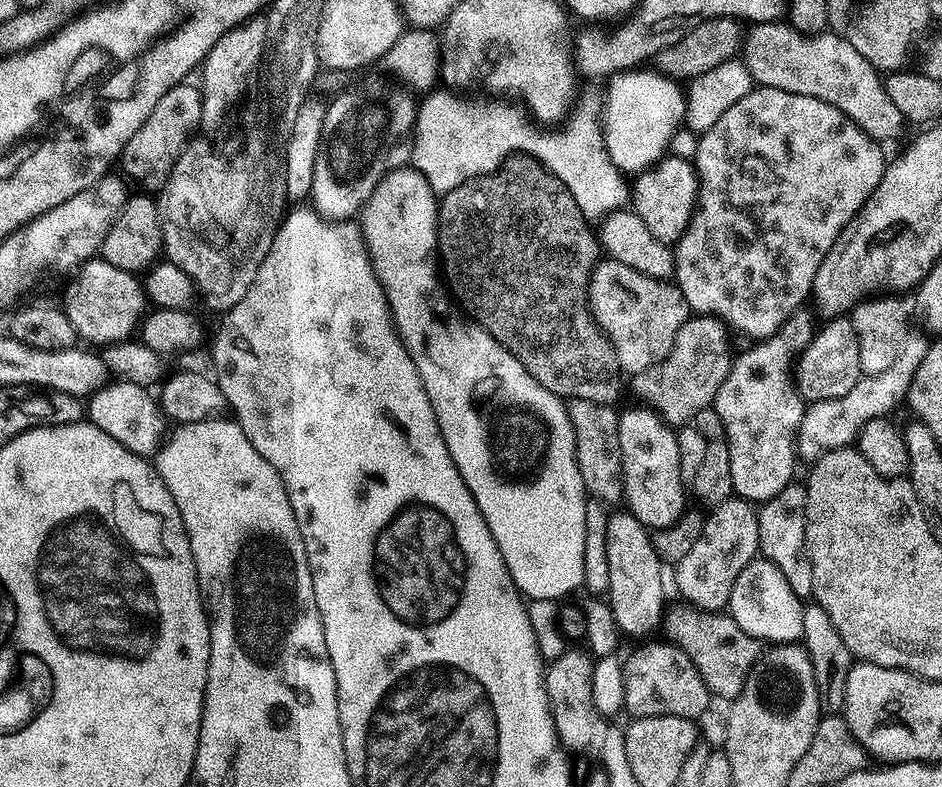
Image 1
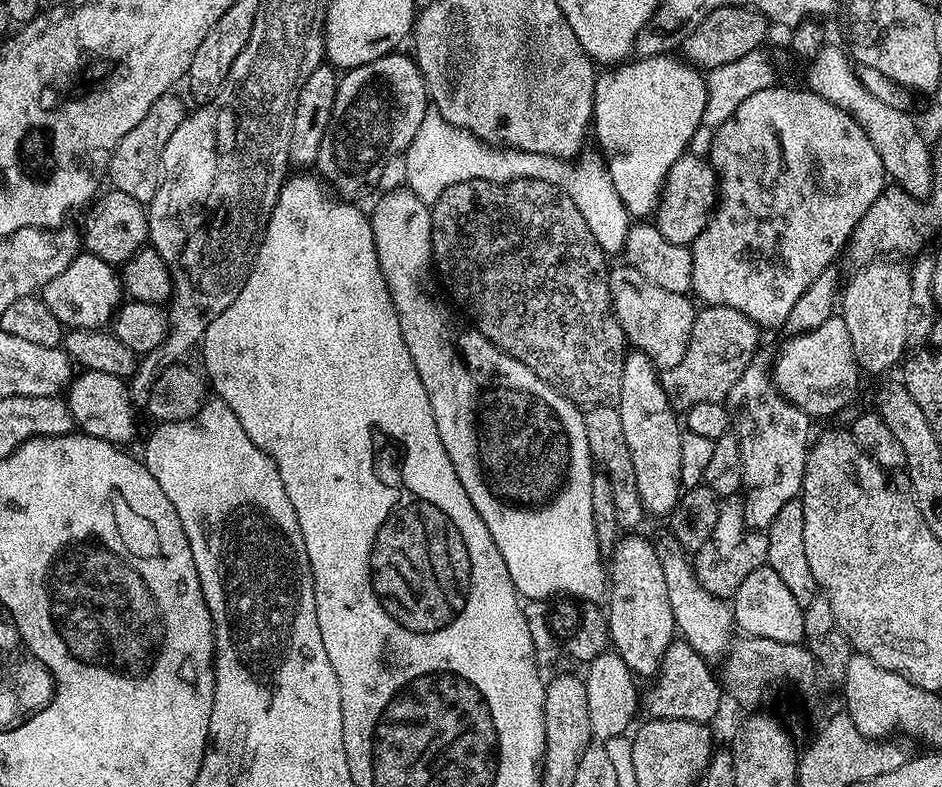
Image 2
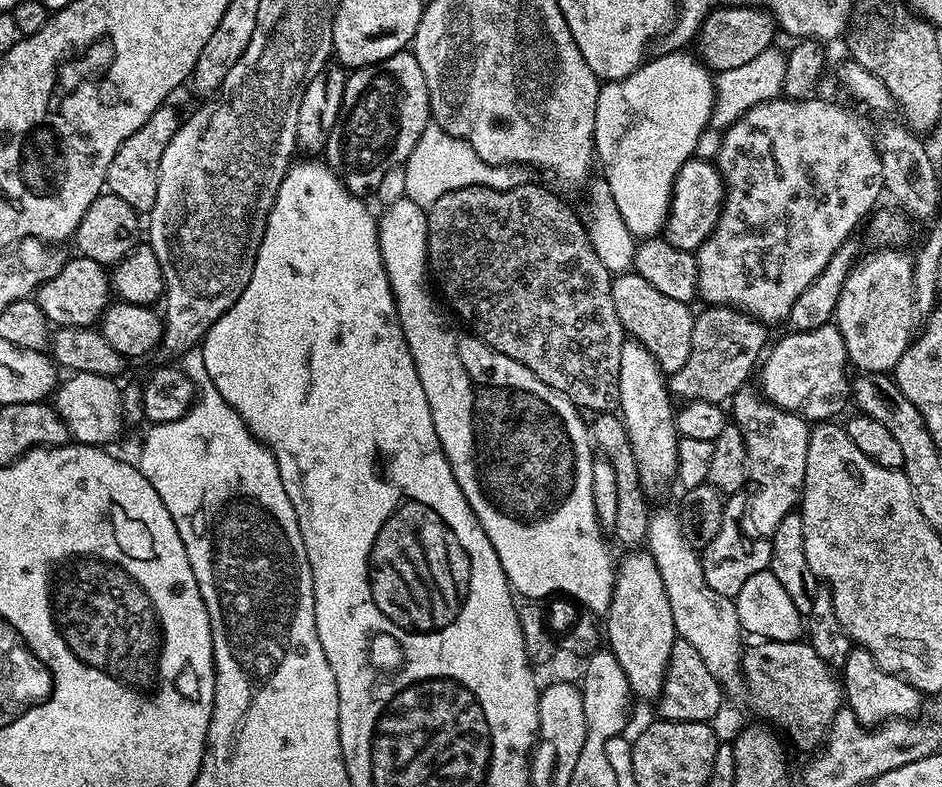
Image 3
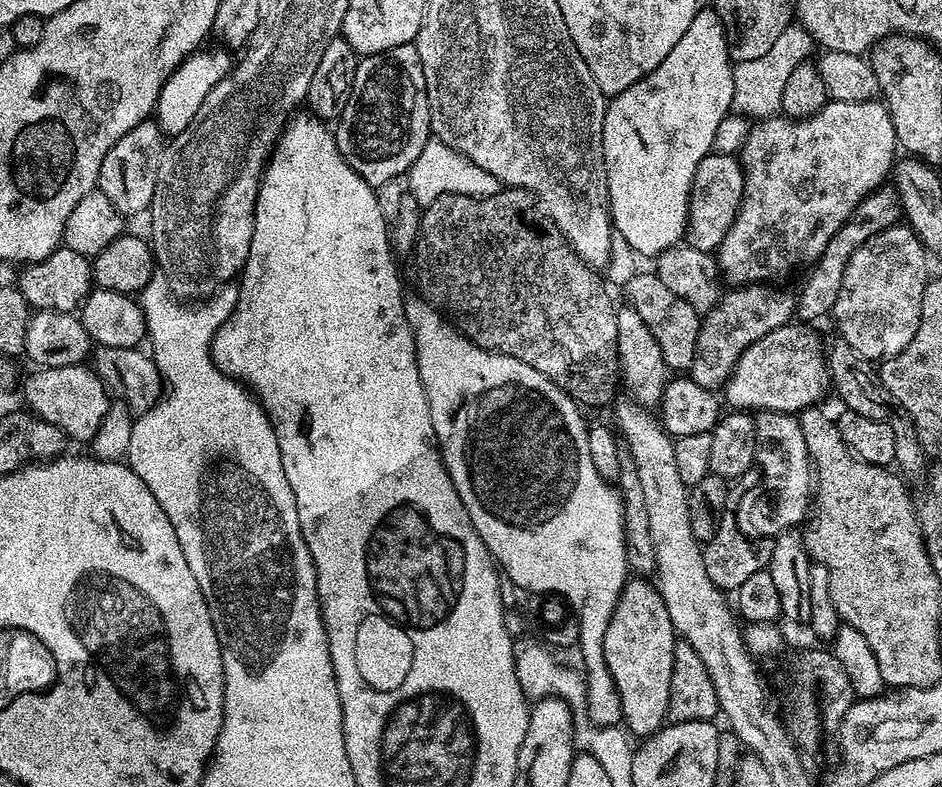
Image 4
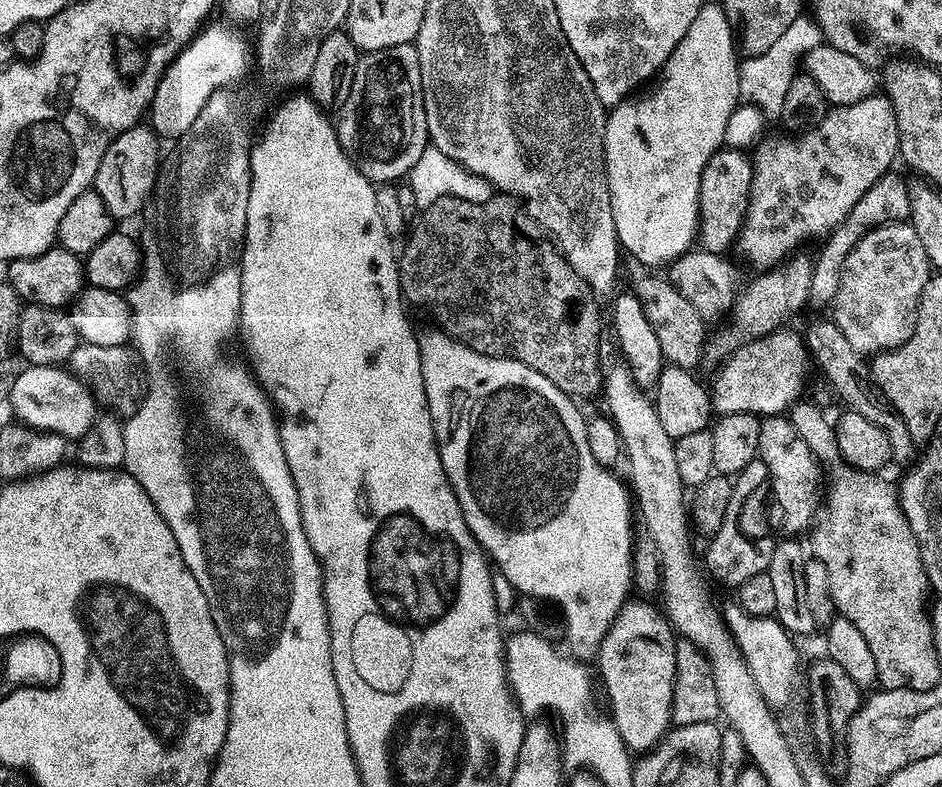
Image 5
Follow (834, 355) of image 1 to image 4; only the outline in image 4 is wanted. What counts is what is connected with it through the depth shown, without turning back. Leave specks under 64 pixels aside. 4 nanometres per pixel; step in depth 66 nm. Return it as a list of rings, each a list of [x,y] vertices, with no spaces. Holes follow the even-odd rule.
[[[789,322],[758,338],[758,342],[754,342],[738,358],[736,369],[722,389],[723,403],[732,410],[793,414],[819,405],[819,400],[830,392],[828,357],[825,345],[820,345],[819,338],[808,328],[811,327],[800,322]]]

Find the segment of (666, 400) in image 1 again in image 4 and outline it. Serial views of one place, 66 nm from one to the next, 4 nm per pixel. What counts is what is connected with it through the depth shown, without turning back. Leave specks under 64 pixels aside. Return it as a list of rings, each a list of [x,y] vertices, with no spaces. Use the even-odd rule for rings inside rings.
[[[752,284],[725,291],[719,303],[703,313],[698,346],[690,369],[690,378],[698,382],[698,386],[723,389],[736,369],[741,354],[754,342],[758,342],[758,338],[770,334],[770,330],[778,330],[793,319],[796,296],[788,292],[768,293],[768,290],[763,284]]]

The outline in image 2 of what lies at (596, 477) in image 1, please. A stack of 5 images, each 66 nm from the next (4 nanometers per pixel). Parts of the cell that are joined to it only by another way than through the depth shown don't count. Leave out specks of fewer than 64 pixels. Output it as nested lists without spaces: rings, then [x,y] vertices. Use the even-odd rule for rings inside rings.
[[[598,404],[584,412],[584,426],[588,435],[588,445],[595,467],[607,476],[614,490],[614,510],[621,526],[636,530],[646,513],[642,498],[638,498],[638,481],[634,478],[634,461],[630,459],[630,446],[626,446],[626,434],[622,430],[622,418],[619,407],[612,404]]]

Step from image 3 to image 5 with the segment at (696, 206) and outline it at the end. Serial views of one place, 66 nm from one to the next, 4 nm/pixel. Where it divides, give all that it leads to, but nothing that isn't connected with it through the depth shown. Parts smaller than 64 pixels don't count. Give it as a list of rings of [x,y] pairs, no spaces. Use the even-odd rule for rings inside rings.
[[[721,147],[706,162],[700,179],[700,226],[698,244],[710,252],[727,253],[727,248],[737,243],[744,218],[748,214],[748,199],[752,193],[752,165],[747,151]]]

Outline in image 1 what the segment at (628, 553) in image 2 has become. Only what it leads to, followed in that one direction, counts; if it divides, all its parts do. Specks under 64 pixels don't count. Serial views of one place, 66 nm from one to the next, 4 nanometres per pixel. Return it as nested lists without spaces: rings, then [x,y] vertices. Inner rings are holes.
[[[628,510],[609,515],[606,536],[606,563],[610,565],[610,586],[606,593],[606,603],[612,609],[619,631],[628,636],[648,636],[656,627],[661,627],[666,616],[664,604],[665,561],[660,559],[652,541],[653,533]]]

